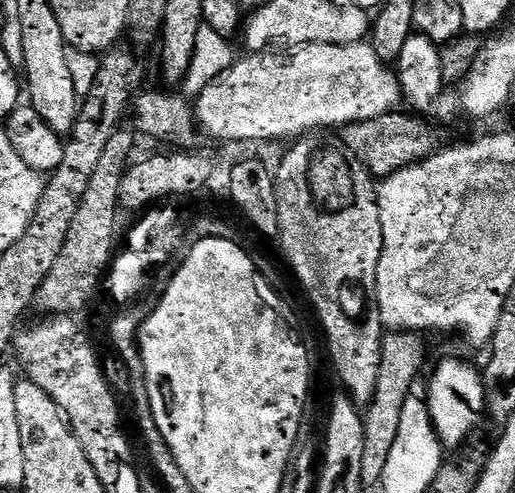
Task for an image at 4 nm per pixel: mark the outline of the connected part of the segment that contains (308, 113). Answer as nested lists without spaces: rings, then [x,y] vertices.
[[[362,41],[355,44],[303,44],[292,49],[266,49],[246,54],[246,59],[238,58],[232,67],[227,68],[215,81],[208,83],[201,94],[195,99],[195,118],[200,130],[205,131],[213,139],[226,139],[229,143],[245,143],[248,139],[279,139],[287,135],[300,136],[302,133],[310,132],[312,129],[337,129],[349,126],[350,123],[369,121],[371,117],[389,115],[397,106],[401,107],[403,100],[398,83],[398,73],[392,66],[387,65],[386,60],[377,56],[372,42]]]

